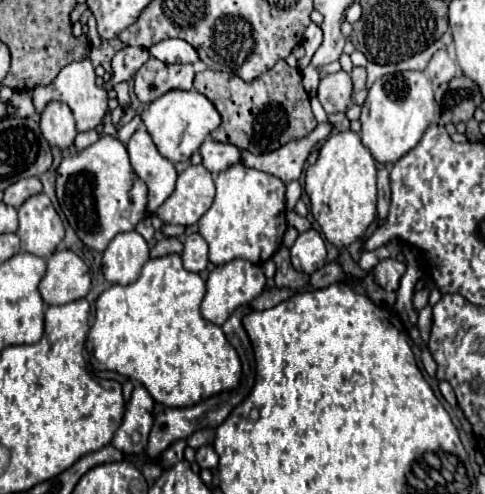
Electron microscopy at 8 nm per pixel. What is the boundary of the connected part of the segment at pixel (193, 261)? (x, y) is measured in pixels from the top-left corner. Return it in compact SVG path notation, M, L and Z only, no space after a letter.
M192 232L186 236L182 260L184 260L184 268L188 272L206 270L206 266L208 266L208 244L198 232Z

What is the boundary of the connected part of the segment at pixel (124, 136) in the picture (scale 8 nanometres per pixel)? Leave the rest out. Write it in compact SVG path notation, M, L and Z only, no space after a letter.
M136 116L132 122L128 122L128 124L124 124L120 130L118 130L118 134L116 134L116 138L120 140L123 144L127 144L130 140L130 136L140 128L140 124L142 124L142 120Z

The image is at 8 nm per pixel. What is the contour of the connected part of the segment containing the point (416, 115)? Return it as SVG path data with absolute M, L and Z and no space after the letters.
M424 72L388 74L372 84L362 106L362 144L380 164L394 164L410 152L434 120L434 90Z

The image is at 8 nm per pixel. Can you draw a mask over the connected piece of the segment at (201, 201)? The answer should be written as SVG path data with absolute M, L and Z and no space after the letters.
M188 166L176 180L172 196L156 210L156 216L166 224L194 226L212 206L214 180L202 166Z

